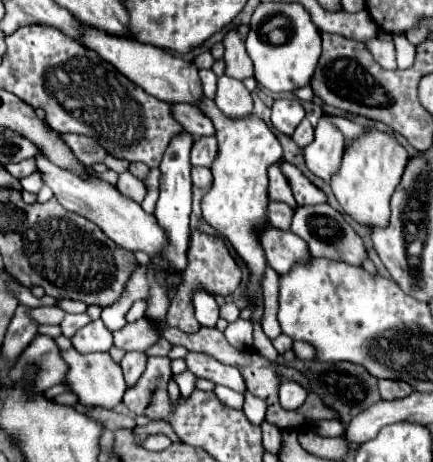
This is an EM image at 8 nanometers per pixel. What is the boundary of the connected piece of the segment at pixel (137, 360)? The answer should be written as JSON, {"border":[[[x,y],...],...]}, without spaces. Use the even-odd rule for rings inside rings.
{"border":[[[131,351],[123,357],[121,371],[123,371],[123,377],[125,377],[127,389],[137,383],[137,379],[141,377],[141,373],[145,369],[145,363],[147,363],[147,357],[145,357],[145,353],[139,353],[139,351],[135,351],[135,353]]]}

